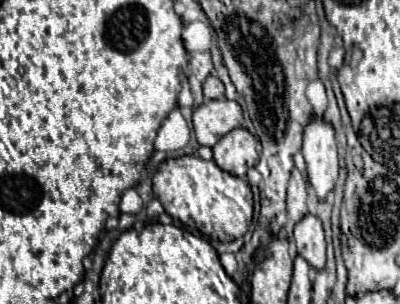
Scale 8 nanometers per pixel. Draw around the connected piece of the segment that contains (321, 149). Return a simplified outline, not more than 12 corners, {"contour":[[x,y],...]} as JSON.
{"contour":[[309,122],[303,134],[307,180],[325,200],[337,182],[335,130]]}

